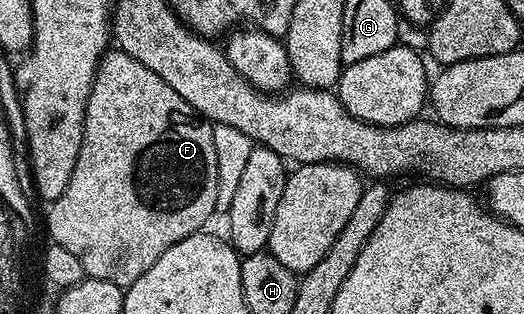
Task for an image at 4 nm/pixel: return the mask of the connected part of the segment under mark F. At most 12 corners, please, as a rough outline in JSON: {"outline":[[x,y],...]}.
{"outline":[[113,47],[52,244],[131,287],[217,209],[213,125]]}

